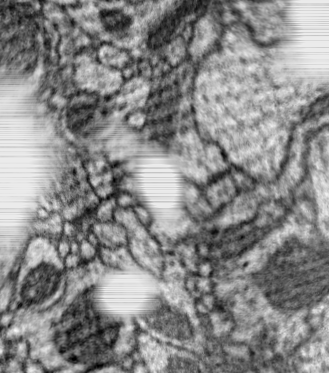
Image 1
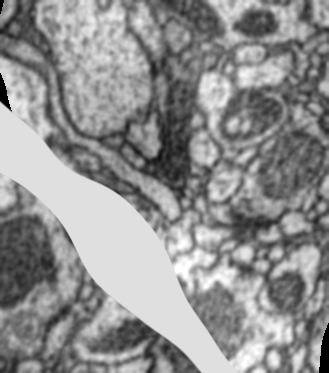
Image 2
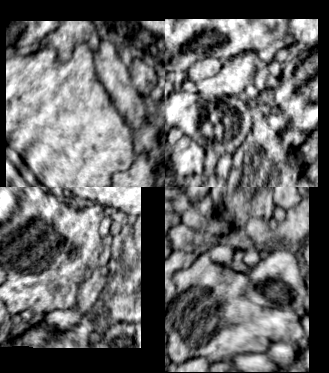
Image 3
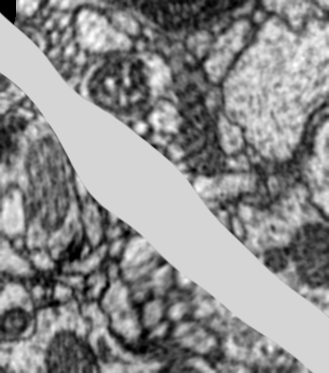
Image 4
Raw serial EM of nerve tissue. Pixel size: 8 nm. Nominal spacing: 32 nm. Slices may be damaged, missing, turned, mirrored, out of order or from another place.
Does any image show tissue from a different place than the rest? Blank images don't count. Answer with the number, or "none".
none

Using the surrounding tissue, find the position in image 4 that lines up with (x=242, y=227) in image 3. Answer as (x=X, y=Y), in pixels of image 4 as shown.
(x=52, y=262)

